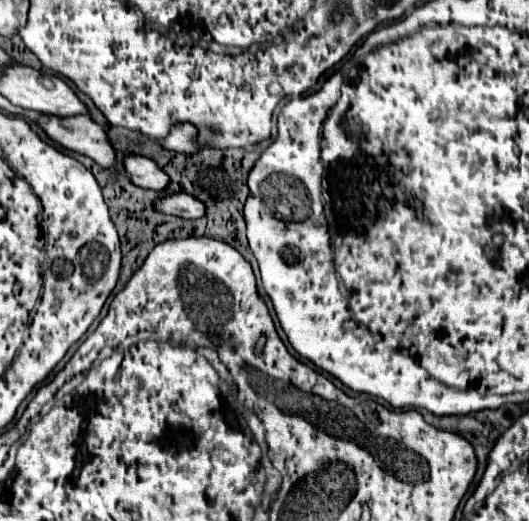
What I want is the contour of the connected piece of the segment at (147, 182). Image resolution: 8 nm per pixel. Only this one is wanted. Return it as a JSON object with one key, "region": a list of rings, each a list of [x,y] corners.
{"region":[[[125,155],[123,167],[137,187],[151,189],[151,191],[163,191],[169,183],[169,177],[155,165],[155,161],[141,157],[141,155]]]}

